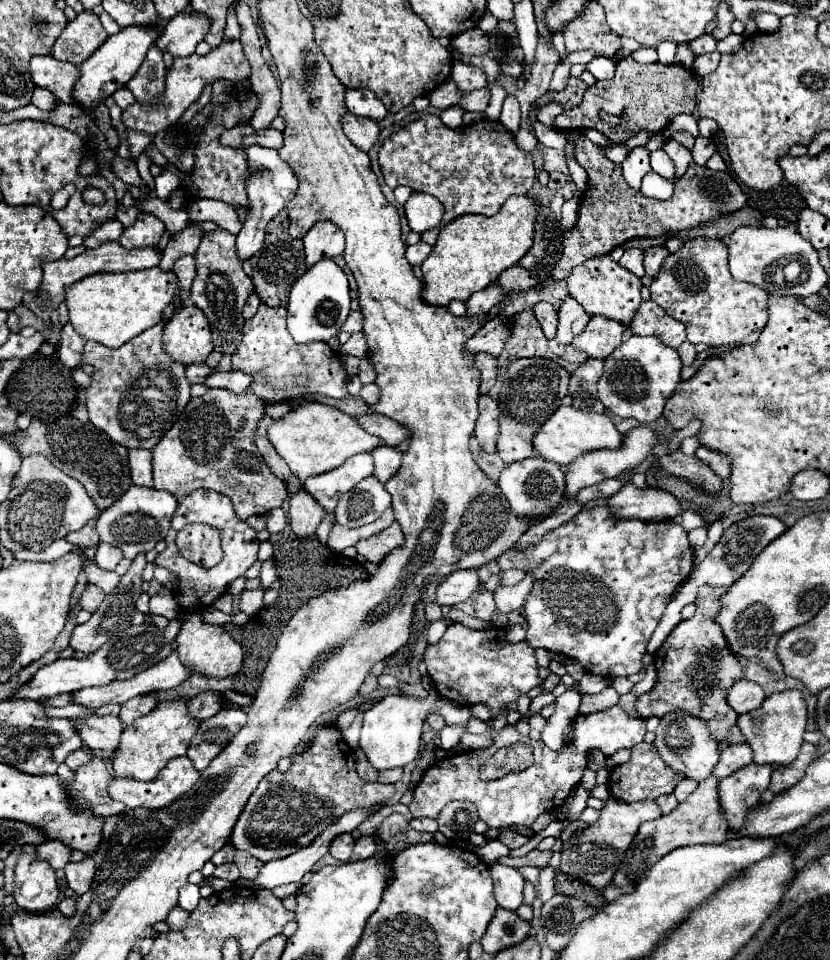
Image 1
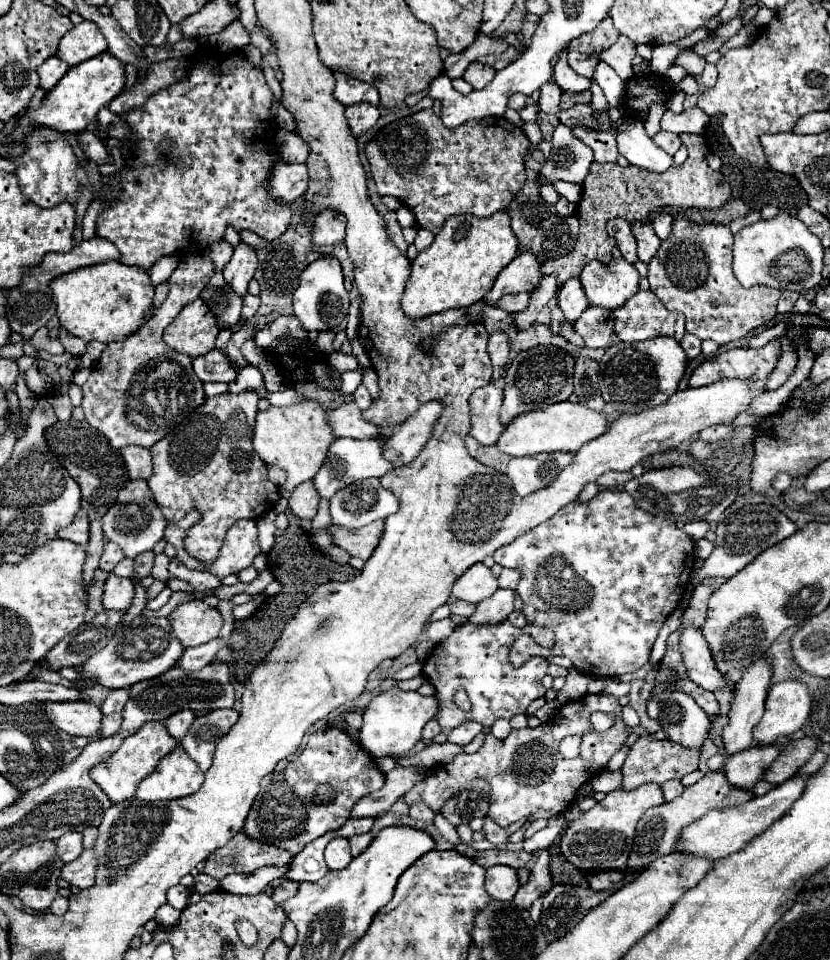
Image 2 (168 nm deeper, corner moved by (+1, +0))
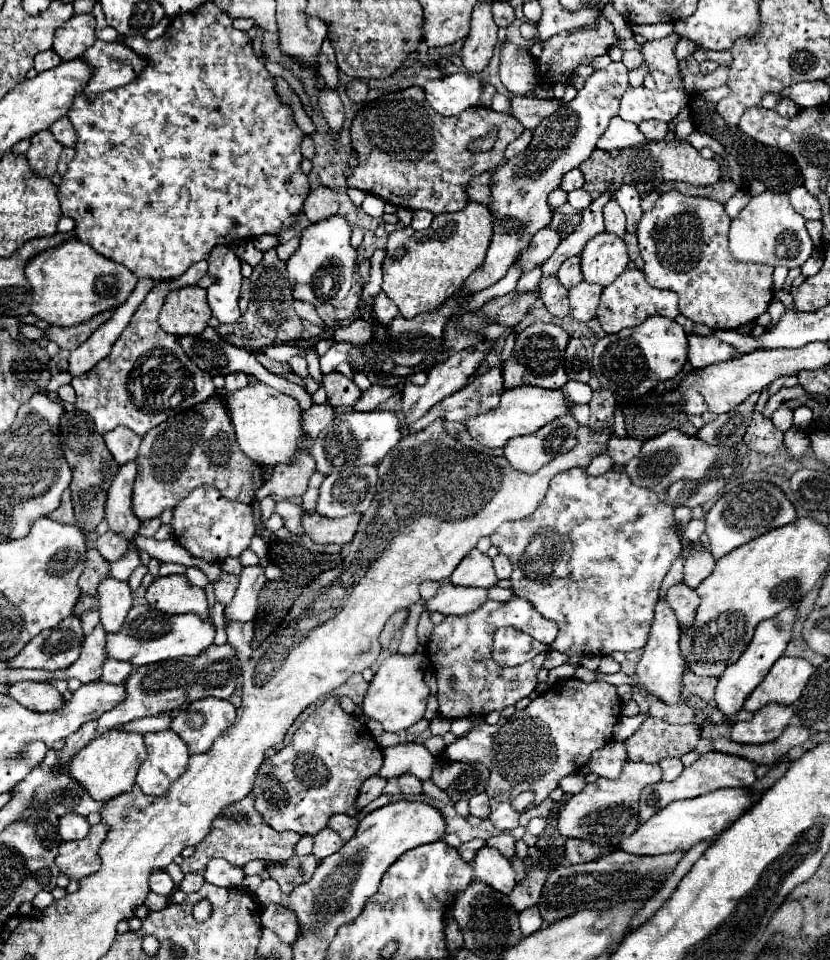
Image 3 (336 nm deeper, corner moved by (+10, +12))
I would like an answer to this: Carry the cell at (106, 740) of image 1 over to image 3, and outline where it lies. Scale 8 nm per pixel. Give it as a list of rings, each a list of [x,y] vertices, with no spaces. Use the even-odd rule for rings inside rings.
[[[22,681],[10,687],[10,697],[14,697],[24,707],[38,711],[38,713],[54,713],[60,711],[66,699],[58,693],[58,689],[50,683],[36,683],[36,681]]]

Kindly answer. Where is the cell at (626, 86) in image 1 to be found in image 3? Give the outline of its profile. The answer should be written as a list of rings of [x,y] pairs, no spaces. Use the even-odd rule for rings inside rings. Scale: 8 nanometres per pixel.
[[[512,97],[512,115],[526,127],[526,129],[534,129],[538,127],[538,123],[552,115],[554,111],[558,111],[564,105],[562,99],[536,99],[536,97]]]

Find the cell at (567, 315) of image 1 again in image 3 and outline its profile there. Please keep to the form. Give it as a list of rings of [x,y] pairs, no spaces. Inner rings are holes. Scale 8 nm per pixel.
[[[570,257],[566,259],[566,263],[560,265],[560,271],[558,271],[558,281],[570,289],[574,285],[578,285],[582,281],[582,273],[580,273],[580,257]]]

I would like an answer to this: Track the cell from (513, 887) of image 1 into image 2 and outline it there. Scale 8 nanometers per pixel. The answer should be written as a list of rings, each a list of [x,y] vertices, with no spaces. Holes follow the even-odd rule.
[[[507,865],[489,867],[487,875],[485,875],[485,889],[493,899],[511,901],[519,889],[517,871]]]

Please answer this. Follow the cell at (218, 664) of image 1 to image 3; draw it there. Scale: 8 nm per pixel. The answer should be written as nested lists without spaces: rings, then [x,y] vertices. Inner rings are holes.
[[[168,575],[156,579],[146,589],[146,599],[162,613],[196,613],[200,619],[208,619],[208,603],[204,589],[194,587],[184,575]]]

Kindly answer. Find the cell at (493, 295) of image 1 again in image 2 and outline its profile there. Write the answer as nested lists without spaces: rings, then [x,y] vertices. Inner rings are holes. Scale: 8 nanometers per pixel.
[[[531,251],[519,253],[497,277],[493,289],[485,295],[485,301],[495,301],[501,299],[503,295],[509,293],[531,293],[541,277],[543,277],[543,261],[537,259],[537,255],[533,255]]]

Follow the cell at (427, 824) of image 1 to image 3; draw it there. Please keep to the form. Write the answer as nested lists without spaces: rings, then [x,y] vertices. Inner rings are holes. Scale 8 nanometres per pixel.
[[[400,775],[398,785],[404,795],[420,795],[422,793],[422,781],[414,775]]]

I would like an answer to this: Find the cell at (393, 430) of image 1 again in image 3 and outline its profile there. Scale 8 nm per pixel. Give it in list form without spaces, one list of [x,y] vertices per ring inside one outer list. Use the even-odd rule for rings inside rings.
[[[328,401],[306,409],[302,413],[302,427],[306,433],[306,441],[314,441],[318,437],[318,433],[328,425],[328,421],[334,419],[334,415],[338,415],[338,409],[332,407]]]

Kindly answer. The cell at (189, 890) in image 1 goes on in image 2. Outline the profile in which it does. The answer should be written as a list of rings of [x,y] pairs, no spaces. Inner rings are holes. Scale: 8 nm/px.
[[[183,885],[171,887],[171,889],[167,891],[167,903],[169,903],[171,907],[179,909],[179,911],[185,909],[187,903],[189,903],[189,891],[187,891],[187,887],[183,887]]]

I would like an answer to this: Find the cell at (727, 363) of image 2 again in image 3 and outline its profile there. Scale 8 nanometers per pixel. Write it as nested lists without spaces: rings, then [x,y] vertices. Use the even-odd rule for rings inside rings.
[[[688,337],[690,349],[688,349],[688,361],[694,369],[708,367],[716,361],[726,361],[734,355],[734,349],[728,343],[722,343],[716,337]]]

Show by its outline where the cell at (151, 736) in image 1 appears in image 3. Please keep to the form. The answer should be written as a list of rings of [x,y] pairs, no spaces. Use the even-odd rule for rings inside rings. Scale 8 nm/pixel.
[[[114,729],[100,735],[98,739],[92,739],[84,749],[80,749],[76,757],[68,763],[68,771],[78,783],[82,783],[90,791],[92,799],[108,801],[114,795],[120,795],[134,787],[136,771],[144,759],[146,759],[144,735]]]

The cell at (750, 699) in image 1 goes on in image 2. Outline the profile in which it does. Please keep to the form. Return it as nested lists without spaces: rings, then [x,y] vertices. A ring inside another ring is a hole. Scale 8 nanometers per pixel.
[[[687,625],[681,631],[681,653],[691,681],[695,681],[707,691],[725,687],[725,677],[719,675],[719,671],[715,671],[715,663],[711,663],[711,651],[707,639],[699,627]]]

